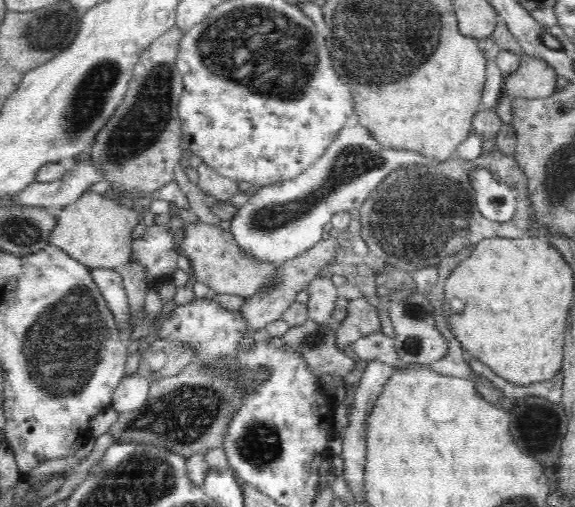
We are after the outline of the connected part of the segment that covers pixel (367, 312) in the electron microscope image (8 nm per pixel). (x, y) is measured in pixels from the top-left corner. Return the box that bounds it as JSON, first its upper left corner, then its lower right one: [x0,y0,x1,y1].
[335,297,381,351]

